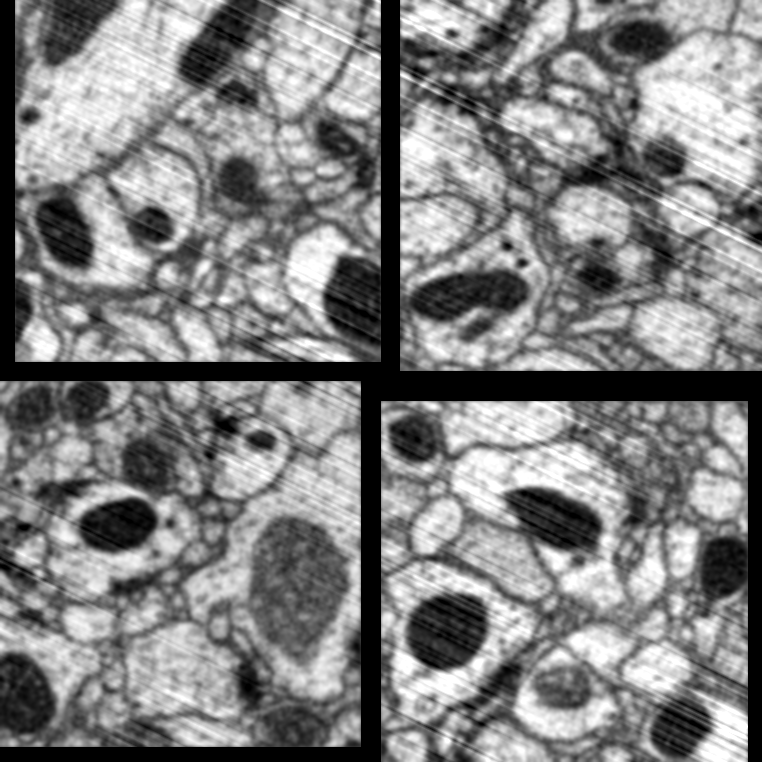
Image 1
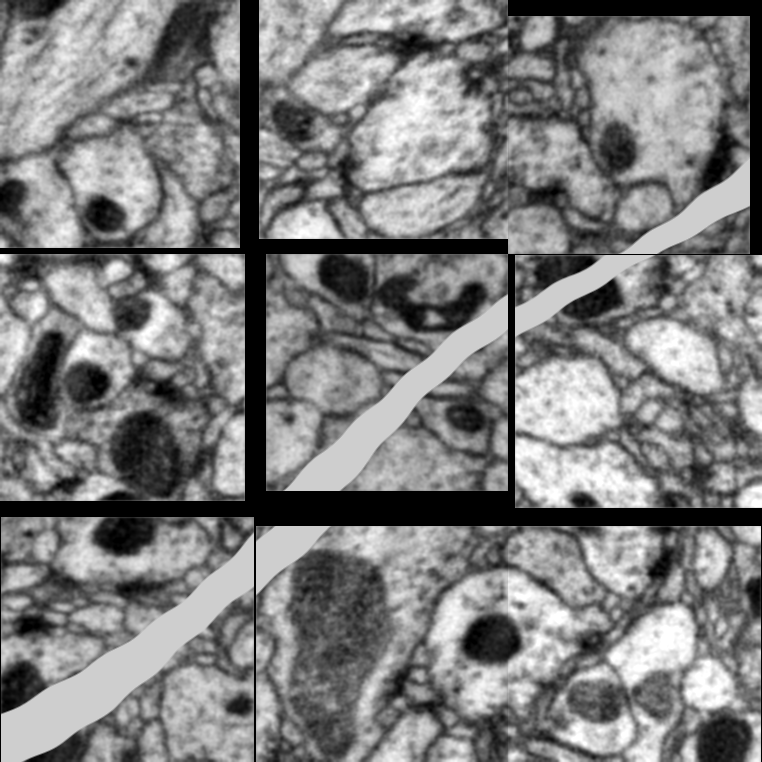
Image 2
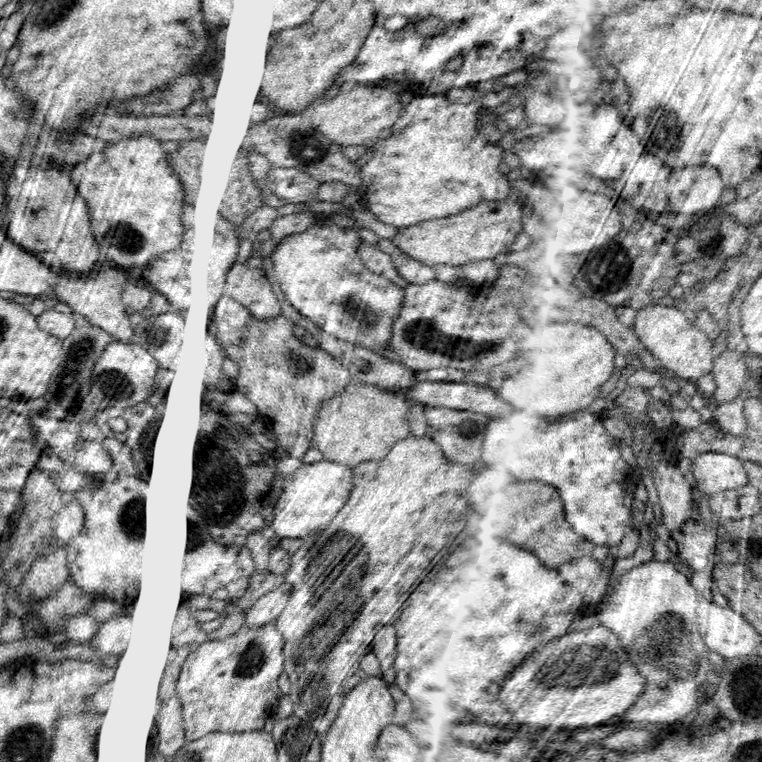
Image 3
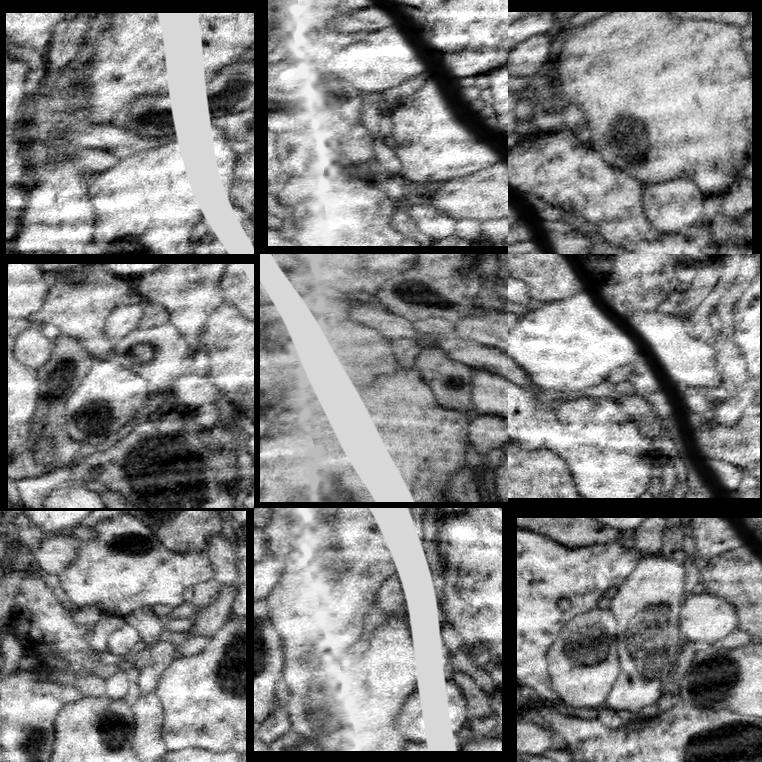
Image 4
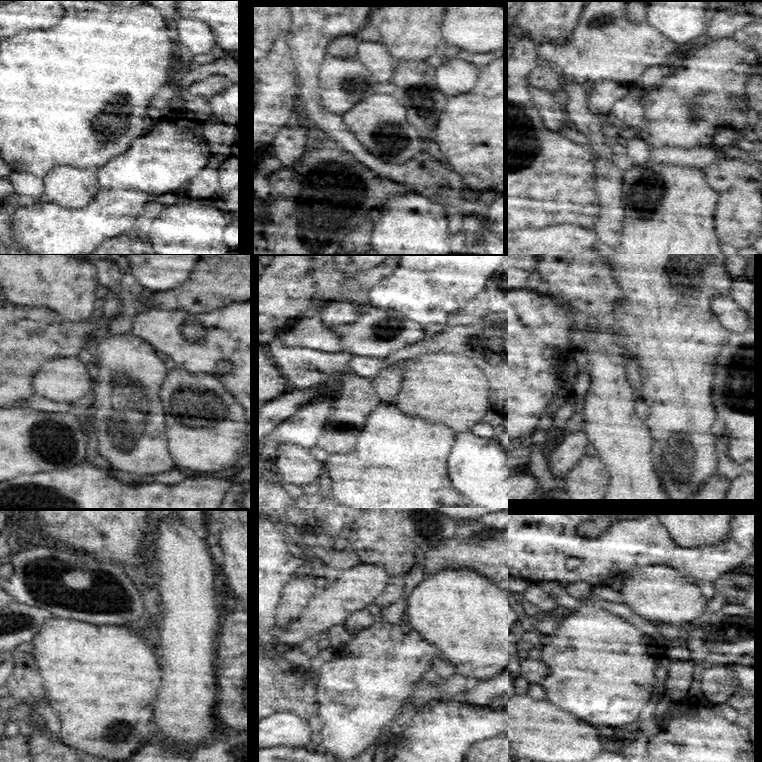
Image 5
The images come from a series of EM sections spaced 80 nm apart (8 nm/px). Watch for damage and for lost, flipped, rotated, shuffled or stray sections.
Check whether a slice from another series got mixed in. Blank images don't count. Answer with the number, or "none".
none

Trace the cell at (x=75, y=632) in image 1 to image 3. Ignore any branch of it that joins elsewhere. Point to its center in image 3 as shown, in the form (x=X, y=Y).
(x=117, y=636)

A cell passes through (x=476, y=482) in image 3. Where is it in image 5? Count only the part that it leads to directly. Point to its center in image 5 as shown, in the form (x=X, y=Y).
(x=296, y=464)

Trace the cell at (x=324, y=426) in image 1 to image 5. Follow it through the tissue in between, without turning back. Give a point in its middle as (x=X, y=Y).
(x=449, y=388)

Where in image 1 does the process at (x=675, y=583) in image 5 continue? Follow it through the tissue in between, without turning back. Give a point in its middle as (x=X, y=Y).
(x=371, y=81)

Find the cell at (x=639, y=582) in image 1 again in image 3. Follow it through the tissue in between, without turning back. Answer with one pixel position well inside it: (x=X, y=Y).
(x=654, y=612)

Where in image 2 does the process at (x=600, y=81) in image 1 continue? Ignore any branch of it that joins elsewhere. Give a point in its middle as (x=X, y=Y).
(x=521, y=64)

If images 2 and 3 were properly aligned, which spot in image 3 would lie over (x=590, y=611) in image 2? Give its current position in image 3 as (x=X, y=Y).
(x=571, y=573)

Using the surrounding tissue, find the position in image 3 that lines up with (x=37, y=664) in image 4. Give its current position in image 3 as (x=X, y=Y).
(x=29, y=664)

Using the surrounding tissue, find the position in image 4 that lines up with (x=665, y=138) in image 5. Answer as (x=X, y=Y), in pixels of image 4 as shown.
(x=93, y=662)

